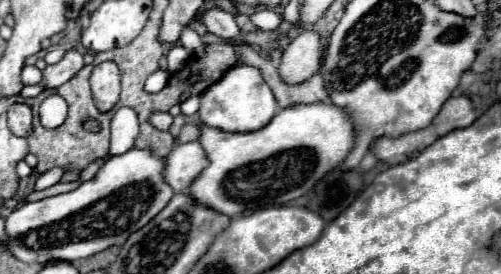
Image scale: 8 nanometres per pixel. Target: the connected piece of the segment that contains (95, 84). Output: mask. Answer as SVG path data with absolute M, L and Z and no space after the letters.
M102 62L95 66L91 77L90 86L97 107L102 112L108 112L116 106L120 96L120 70L114 62Z

